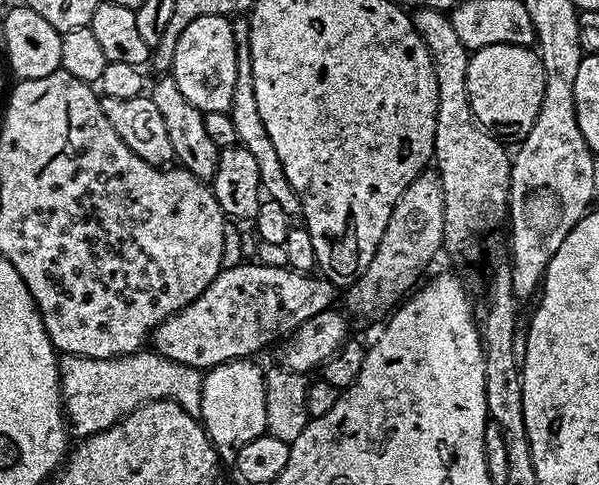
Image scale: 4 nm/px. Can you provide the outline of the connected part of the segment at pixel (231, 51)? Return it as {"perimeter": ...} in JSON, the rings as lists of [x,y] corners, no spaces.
{"perimeter":[[[224,16],[196,18],[184,26],[174,51],[172,75],[176,86],[196,106],[207,112],[229,112],[232,90],[236,90],[238,73],[238,47],[234,37],[234,25]]]}

